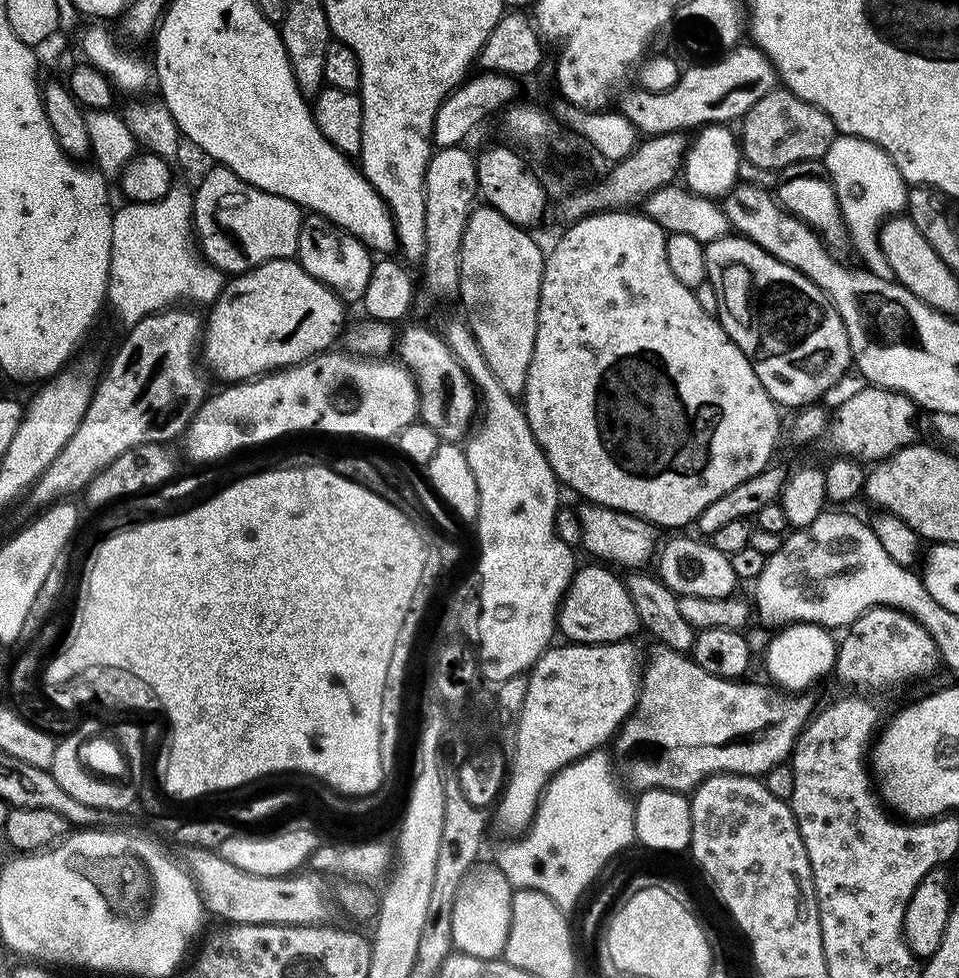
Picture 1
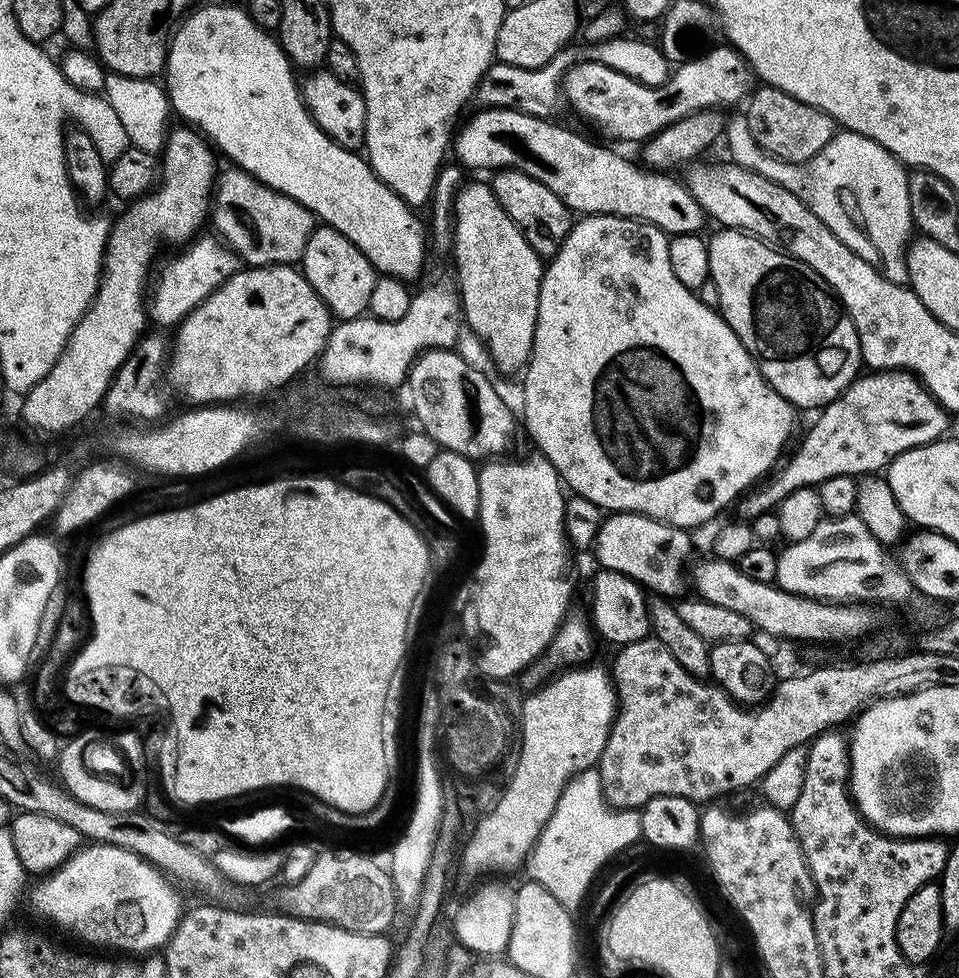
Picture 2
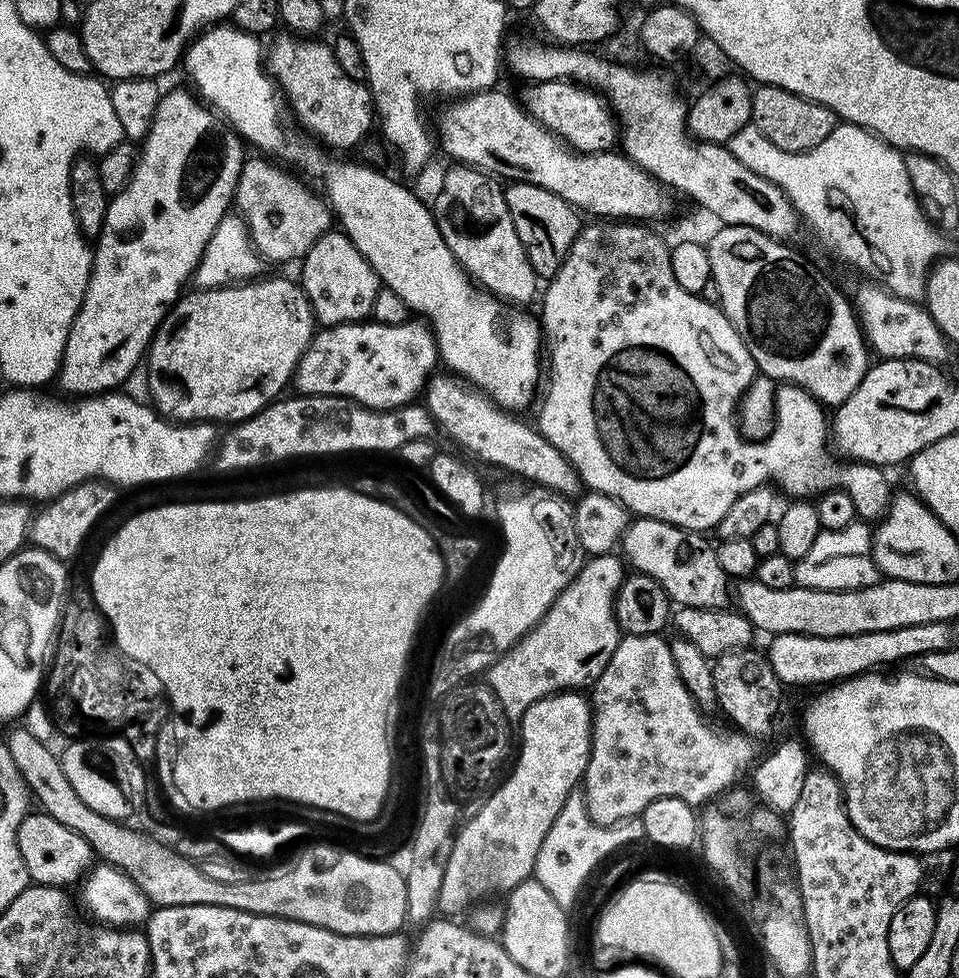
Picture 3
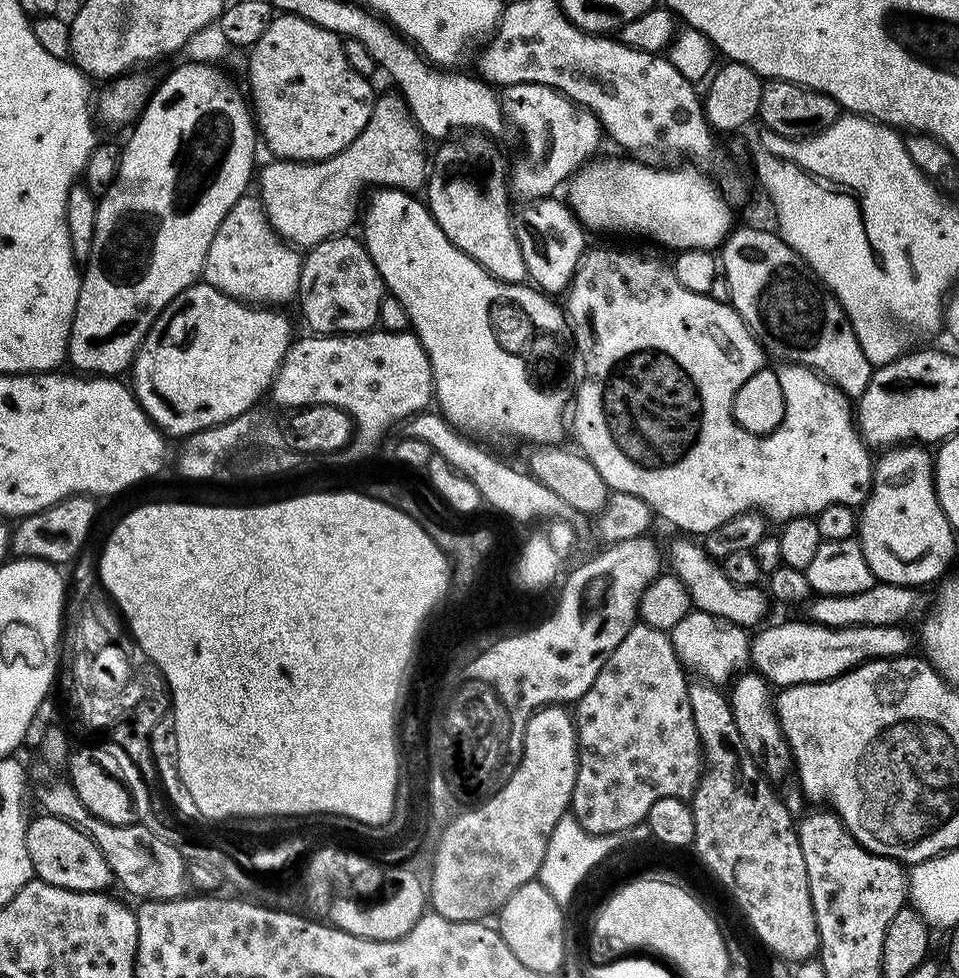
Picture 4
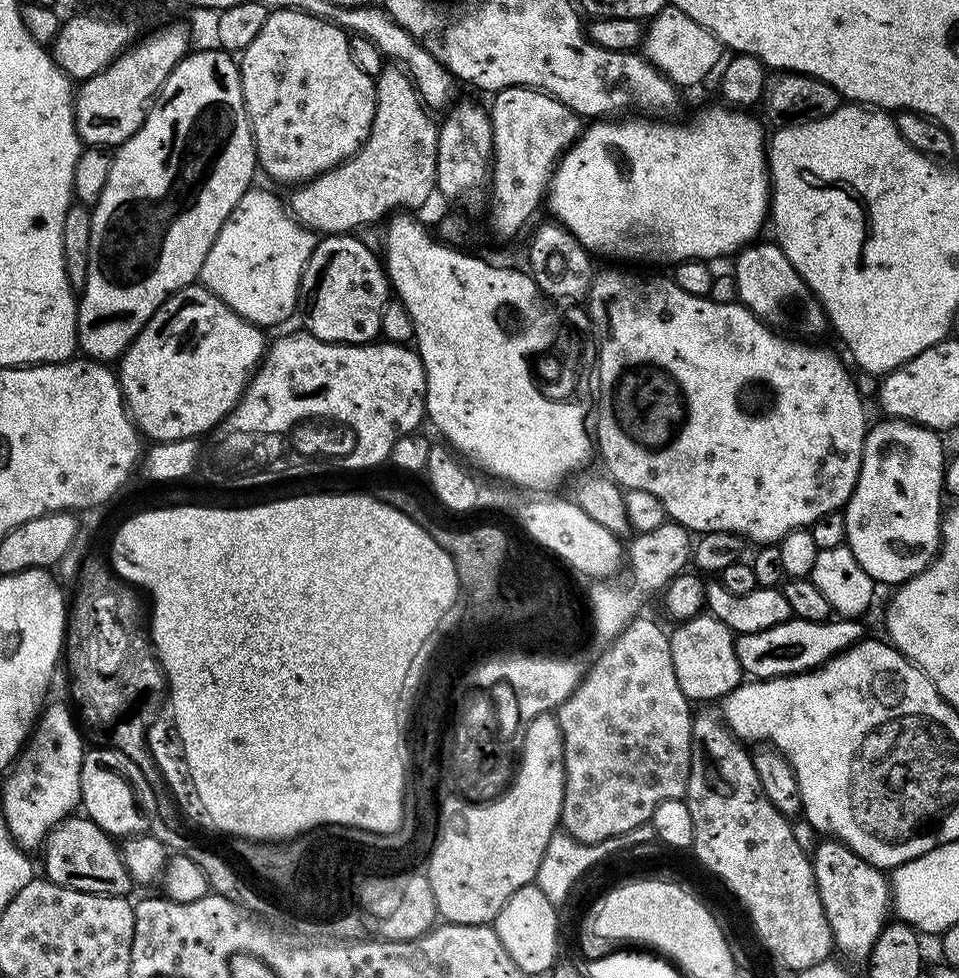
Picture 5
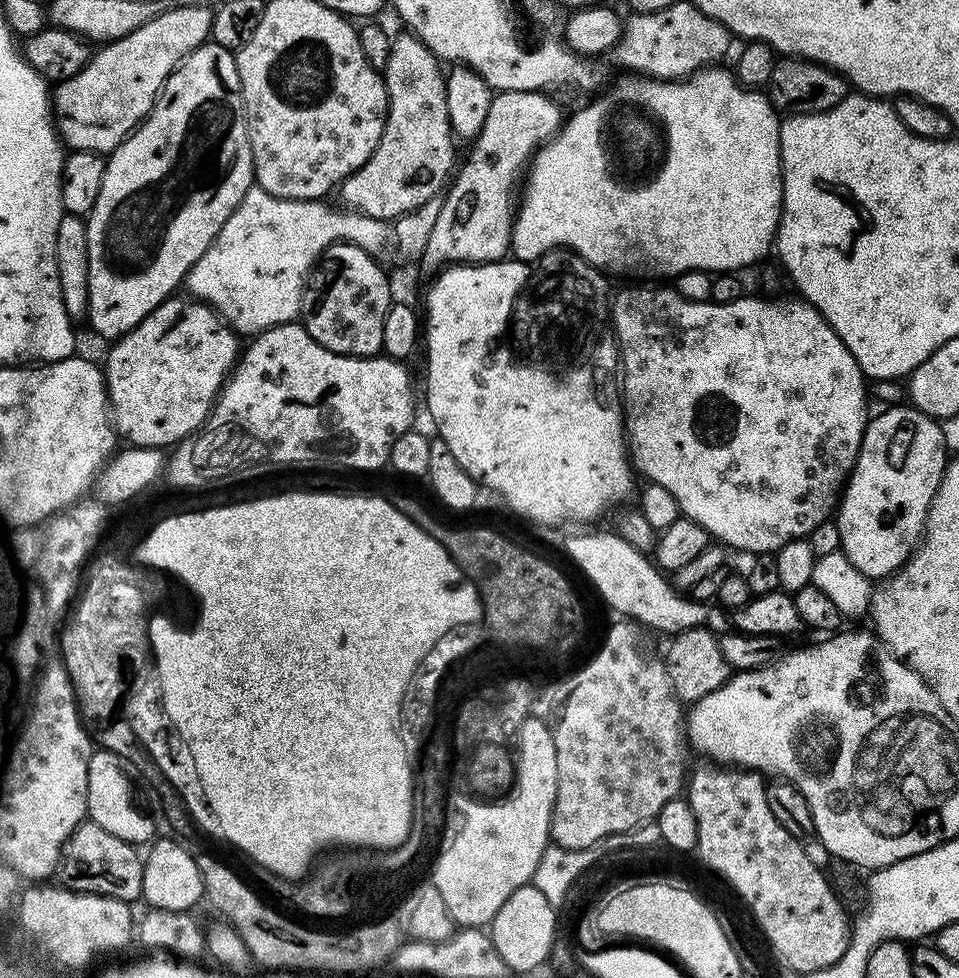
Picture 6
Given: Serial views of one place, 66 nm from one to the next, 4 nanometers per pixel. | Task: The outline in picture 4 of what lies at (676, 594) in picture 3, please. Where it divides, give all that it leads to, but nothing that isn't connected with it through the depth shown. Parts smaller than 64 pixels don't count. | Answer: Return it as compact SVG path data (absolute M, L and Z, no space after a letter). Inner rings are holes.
M680 538L666 548L666 564L673 576L682 582L682 586L689 592L691 607L697 612L705 612L711 616L722 618L739 628L752 630L756 623L768 612L770 597L763 587L739 588L730 578L726 578L723 567L716 560L708 556L703 543L692 538Z

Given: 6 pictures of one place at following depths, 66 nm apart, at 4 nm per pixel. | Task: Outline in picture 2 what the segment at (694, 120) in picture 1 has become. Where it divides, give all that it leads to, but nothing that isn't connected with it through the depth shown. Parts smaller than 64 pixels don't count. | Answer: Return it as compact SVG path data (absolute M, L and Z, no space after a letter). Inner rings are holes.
M726 44L721 45L712 50L707 49L698 57L677 65L665 83L654 87L635 81L598 61L579 62L562 77L561 93L567 105L569 102L580 117L600 128L606 135L624 142L640 144L692 113L713 108L728 110L728 107L736 105L739 101L741 103L751 93L754 74L747 60L735 48Z

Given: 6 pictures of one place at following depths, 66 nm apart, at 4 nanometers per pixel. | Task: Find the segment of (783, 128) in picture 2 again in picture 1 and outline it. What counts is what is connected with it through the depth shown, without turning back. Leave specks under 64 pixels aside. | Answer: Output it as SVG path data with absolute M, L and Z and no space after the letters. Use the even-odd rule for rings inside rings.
M783 86L774 87L772 91L758 99L758 102L754 102L739 121L738 126L740 126L740 130L738 129L739 151L743 159L745 161L748 159L756 168L775 168L775 170L781 170L796 163L804 163L807 160L820 160L830 150L832 141L838 135L835 122L821 108L798 98Z

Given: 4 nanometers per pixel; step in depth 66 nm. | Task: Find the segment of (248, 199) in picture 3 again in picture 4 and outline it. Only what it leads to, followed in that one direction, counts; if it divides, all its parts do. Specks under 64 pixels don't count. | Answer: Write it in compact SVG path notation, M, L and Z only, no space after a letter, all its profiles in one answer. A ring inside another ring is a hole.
M399 95L384 96L381 100L379 97L372 105L370 122L366 122L362 134L337 156L315 162L276 158L271 161L273 164L259 169L258 199L268 215L268 225L281 240L300 250L313 248L332 236L345 235L355 220L357 223L364 188L399 188L415 193L416 188L425 187L430 171L430 152L424 149L425 140Z

